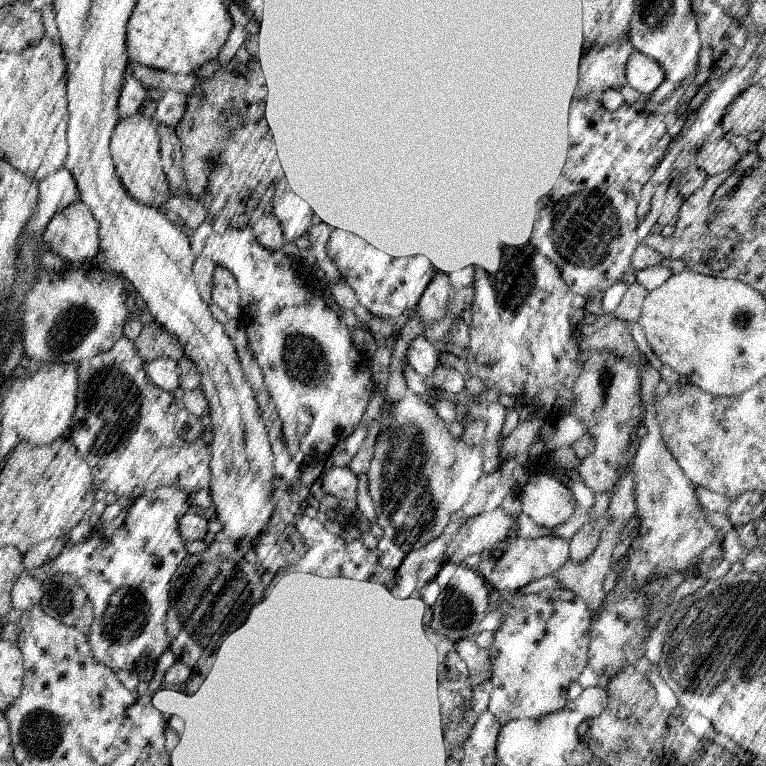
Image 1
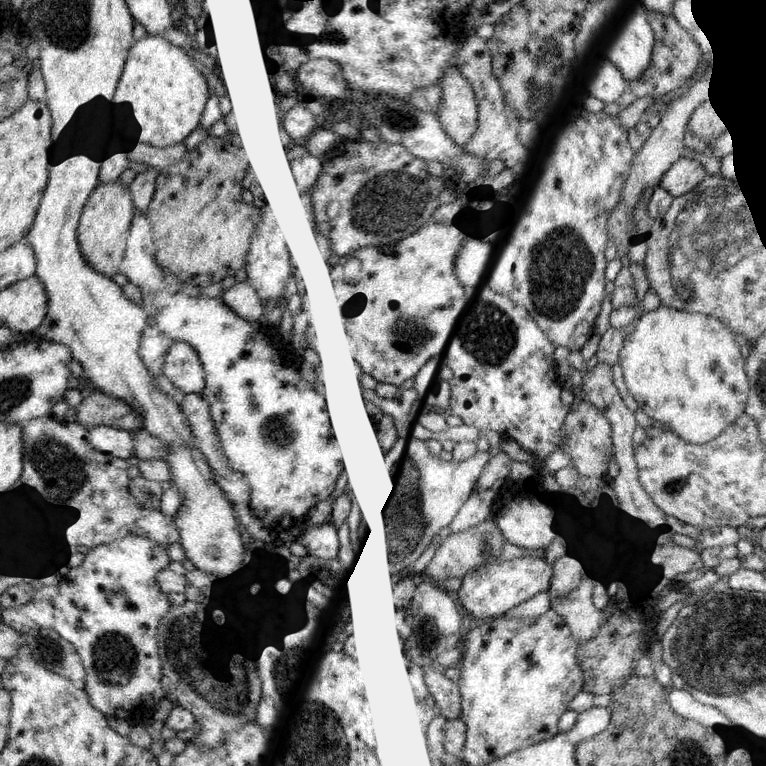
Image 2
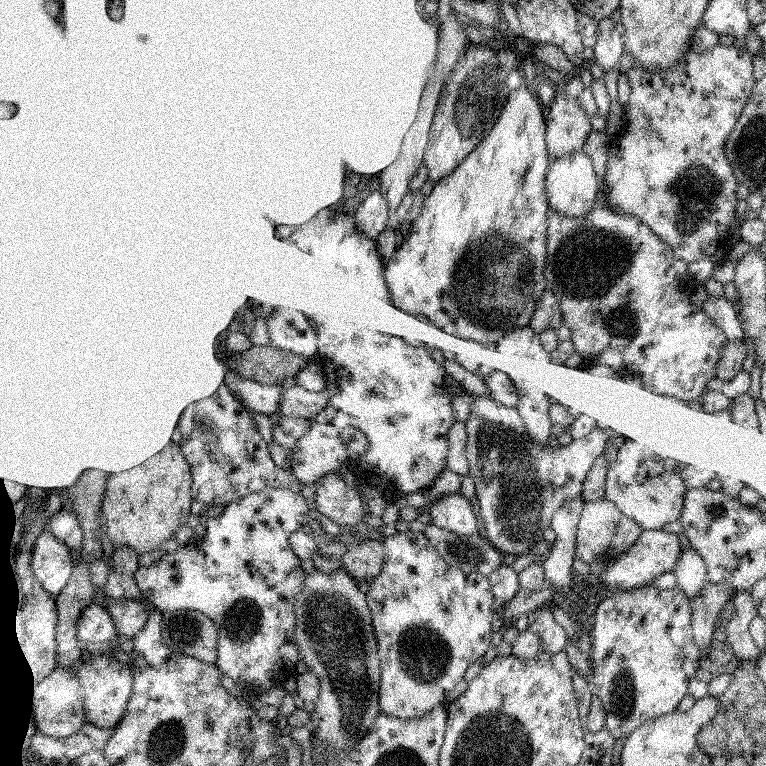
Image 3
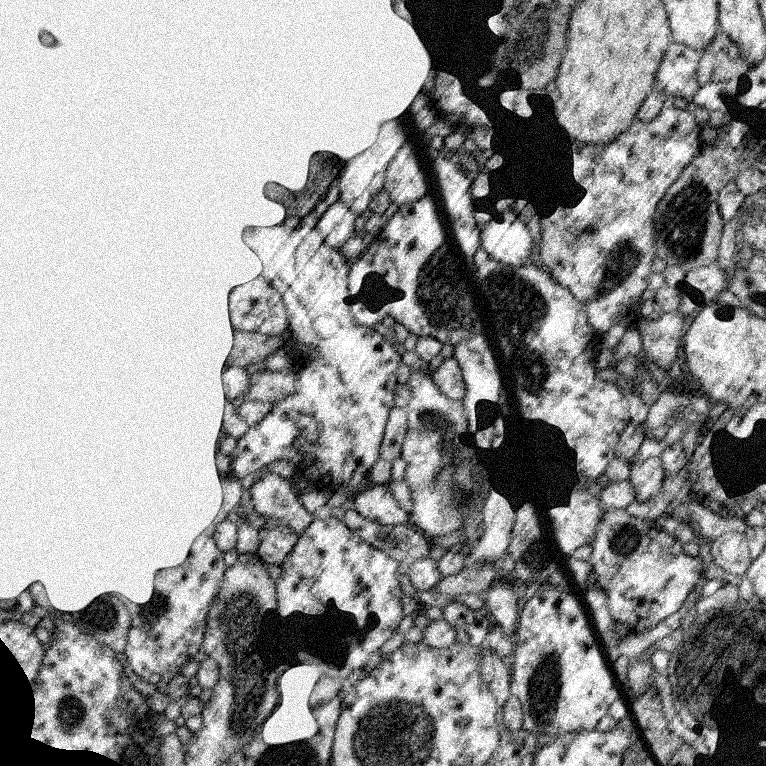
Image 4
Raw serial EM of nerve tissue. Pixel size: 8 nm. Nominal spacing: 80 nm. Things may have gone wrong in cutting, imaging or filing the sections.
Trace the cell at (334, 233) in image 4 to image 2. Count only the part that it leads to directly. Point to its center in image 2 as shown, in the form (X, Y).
(243, 299)

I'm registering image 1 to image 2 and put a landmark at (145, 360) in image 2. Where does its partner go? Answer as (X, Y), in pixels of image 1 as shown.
(195, 284)

